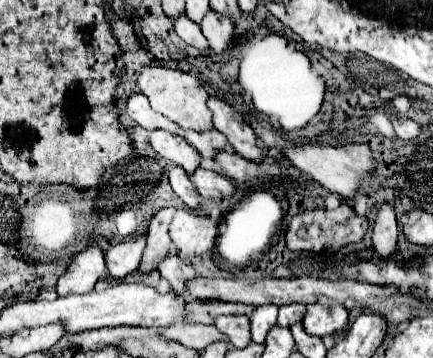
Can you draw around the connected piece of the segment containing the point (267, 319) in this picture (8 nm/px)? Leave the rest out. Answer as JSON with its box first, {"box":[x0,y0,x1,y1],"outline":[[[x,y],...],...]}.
{"box":[250,304,278,342],"outline":[[[264,304],[264,306],[254,306],[254,312],[250,314],[250,324],[252,324],[252,340],[254,342],[264,342],[268,330],[276,324],[278,316],[278,306],[274,304]]]}

